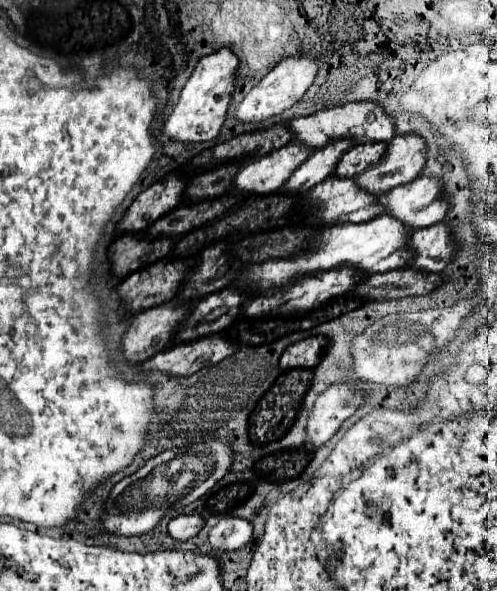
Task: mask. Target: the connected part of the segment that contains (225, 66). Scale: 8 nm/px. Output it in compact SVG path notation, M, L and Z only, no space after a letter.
M217 50L199 60L195 72L187 80L177 106L173 108L171 116L163 126L163 134L173 140L181 142L207 142L219 136L227 108L231 104L231 96L235 90L235 76L237 76L237 56L231 50Z

